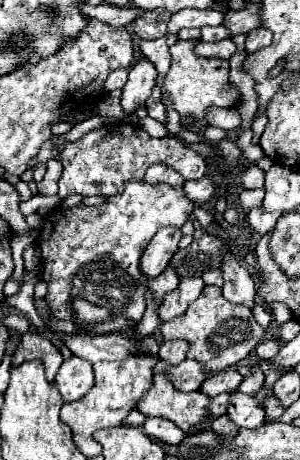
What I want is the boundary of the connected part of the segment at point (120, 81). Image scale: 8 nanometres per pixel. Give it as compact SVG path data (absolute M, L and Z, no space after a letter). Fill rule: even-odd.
M116 69L108 75L108 79L102 85L102 93L108 93L110 89L120 89L128 79L128 71L126 69Z

